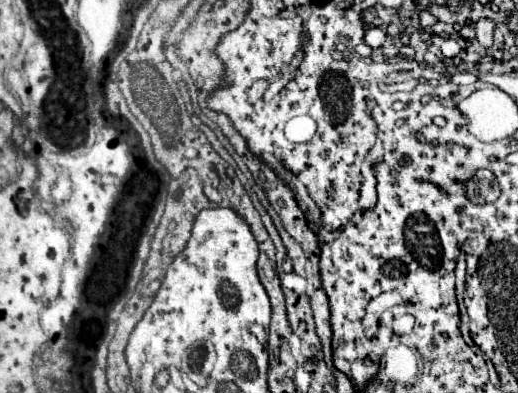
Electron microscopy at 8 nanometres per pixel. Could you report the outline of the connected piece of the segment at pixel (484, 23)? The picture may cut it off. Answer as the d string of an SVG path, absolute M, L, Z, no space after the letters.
M484 18L478 22L468 22L467 24L475 29L479 43L485 48L490 48L493 43L494 23L490 19Z

